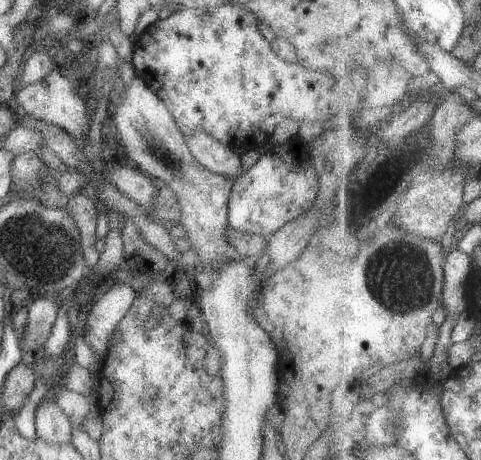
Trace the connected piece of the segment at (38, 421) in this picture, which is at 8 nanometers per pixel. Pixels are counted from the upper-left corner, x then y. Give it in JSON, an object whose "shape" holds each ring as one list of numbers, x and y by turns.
{"shape":[[53,396,45,398,36,408,35,427,40,440,48,444,64,444,72,440,71,420,60,410]]}

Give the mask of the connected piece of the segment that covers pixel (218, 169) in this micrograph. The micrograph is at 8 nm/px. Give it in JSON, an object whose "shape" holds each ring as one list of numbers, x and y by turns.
{"shape":[[202,130,188,136,186,142,194,158,210,172,220,174,234,181,241,175,241,156,238,156,226,142,218,142]]}

